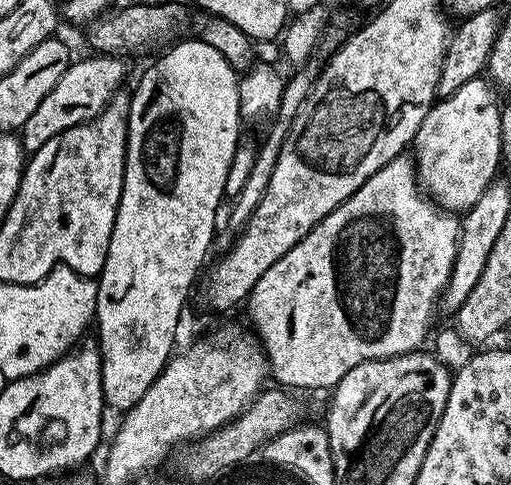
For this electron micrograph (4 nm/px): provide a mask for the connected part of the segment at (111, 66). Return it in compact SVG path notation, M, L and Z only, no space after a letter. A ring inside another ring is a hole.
M95 54L95 59L78 59L71 62L70 68L56 81L52 93L40 101L40 106L24 121L20 129L20 142L23 152L33 153L40 149L40 145L51 141L52 137L72 129L73 126L84 125L92 121L104 108L109 105L110 98L123 90L126 79L125 58L117 55Z

